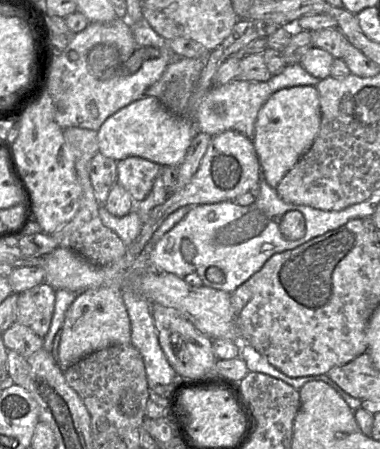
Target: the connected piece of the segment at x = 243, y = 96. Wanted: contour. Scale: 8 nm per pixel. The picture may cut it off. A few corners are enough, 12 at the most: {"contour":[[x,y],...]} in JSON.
{"contour":[[288,64],[266,82],[214,85],[191,120],[215,136],[251,141],[261,107],[275,92],[320,80]]}

